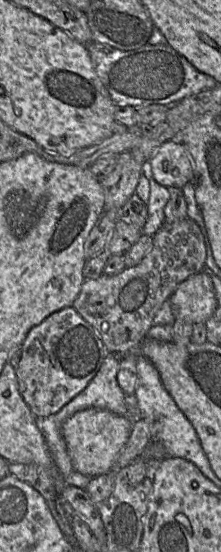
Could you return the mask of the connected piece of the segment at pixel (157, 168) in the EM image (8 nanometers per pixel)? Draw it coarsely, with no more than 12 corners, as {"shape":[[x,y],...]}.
{"shape":[[179,140],[150,159],[158,184],[182,189],[193,182],[193,162]]}

